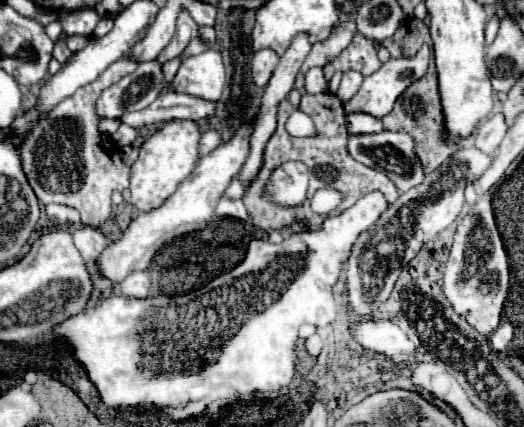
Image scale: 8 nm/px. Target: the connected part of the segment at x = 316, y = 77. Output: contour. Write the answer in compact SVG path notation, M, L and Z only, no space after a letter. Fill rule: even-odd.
M310 68L308 74L306 74L306 92L308 94L330 94L330 88L328 88L328 80L324 78L324 72L322 68Z

